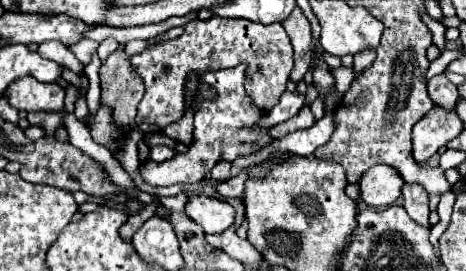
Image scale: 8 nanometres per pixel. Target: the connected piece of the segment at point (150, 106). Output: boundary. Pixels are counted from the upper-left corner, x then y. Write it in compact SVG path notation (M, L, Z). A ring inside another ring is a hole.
M212 16L210 20L192 20L184 26L184 34L146 48L142 54L132 56L134 68L140 72L146 94L138 106L136 124L142 134L156 134L184 114L184 82L190 72L202 74L206 70L230 68L248 64L248 94L264 110L274 108L286 90L290 78L292 44L280 24L258 24L248 20L228 20Z

